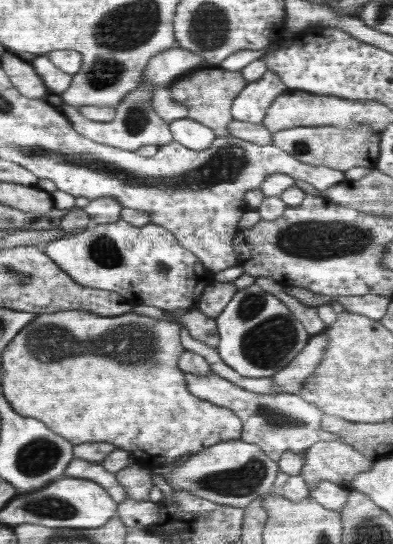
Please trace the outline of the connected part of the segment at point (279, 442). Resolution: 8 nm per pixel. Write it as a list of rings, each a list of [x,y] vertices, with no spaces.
[[[184,372],[183,380],[189,394],[213,405],[227,408],[237,415],[242,421],[240,440],[259,446],[261,451],[275,463],[278,463],[281,456],[288,451],[301,454],[318,442],[338,441],[336,434],[328,433],[319,426],[324,416],[323,412],[315,404],[305,402],[301,396],[256,394],[243,390],[213,373],[207,377],[199,377]]]

